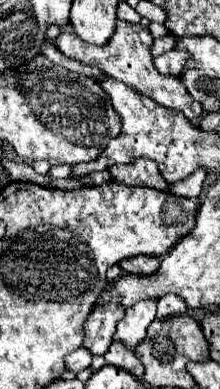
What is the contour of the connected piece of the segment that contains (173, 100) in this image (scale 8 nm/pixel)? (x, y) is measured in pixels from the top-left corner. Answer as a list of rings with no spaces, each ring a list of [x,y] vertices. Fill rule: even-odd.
[[[126,21],[116,23],[116,33],[104,47],[86,45],[84,41],[78,41],[78,37],[74,37],[74,33],[62,33],[56,39],[56,47],[66,57],[70,57],[74,61],[80,61],[80,63],[86,63],[86,65],[94,65],[94,67],[102,69],[106,75],[110,75],[112,79],[122,81],[122,83],[130,85],[132,89],[136,89],[138,93],[148,95],[156,103],[160,103],[160,105],[164,105],[168,109],[176,109],[180,113],[184,113],[186,119],[196,121],[204,113],[204,111],[200,111],[200,103],[190,97],[190,93],[186,91],[180,77],[160,75],[158,73],[158,69],[154,65],[154,57],[150,53],[152,43],[154,43],[154,39],[152,39],[148,27],[142,27],[140,23],[126,23]]]

